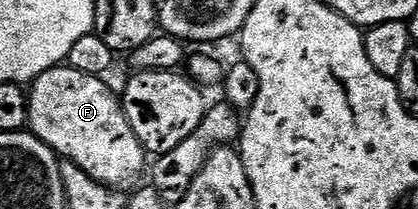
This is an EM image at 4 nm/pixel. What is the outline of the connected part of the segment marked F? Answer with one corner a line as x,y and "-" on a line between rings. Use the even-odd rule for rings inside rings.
66,64
55,66
30,83
27,124
30,133
36,134
60,159
77,164
100,186
127,192
142,176
149,158
126,119
120,95
103,82
106,81
100,75
77,72

